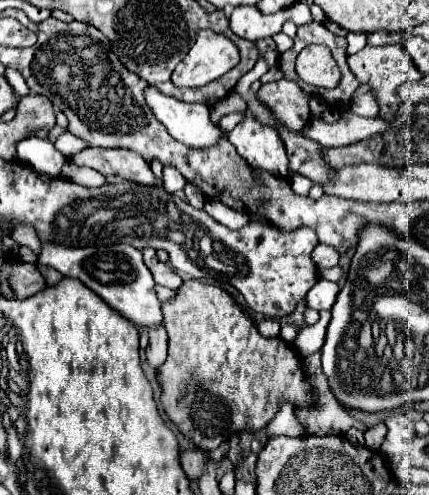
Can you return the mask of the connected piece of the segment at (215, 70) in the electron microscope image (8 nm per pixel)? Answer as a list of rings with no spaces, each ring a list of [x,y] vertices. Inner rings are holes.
[[[210,29],[198,31],[196,43],[173,71],[171,81],[177,87],[197,88],[220,79],[240,61],[238,47],[224,35]]]

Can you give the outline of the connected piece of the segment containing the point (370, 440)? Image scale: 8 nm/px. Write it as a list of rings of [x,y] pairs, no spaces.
[[[378,423],[374,427],[368,429],[364,433],[366,447],[372,451],[378,451],[380,445],[382,445],[384,441],[386,433],[387,433],[387,427],[384,423]]]

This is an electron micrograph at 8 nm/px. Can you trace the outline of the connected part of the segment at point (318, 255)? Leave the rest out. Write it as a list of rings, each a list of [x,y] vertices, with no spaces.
[[[320,243],[314,249],[312,259],[314,259],[314,263],[316,263],[318,269],[322,269],[322,267],[334,267],[334,265],[338,265],[338,251],[334,251],[330,245],[322,245]]]

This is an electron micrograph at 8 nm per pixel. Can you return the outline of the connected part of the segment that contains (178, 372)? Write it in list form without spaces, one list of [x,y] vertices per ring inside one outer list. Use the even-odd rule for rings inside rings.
[[[194,279],[184,281],[176,291],[176,297],[162,303],[162,311],[168,333],[168,359],[160,371],[162,405],[172,423],[196,447],[212,451],[234,433],[244,429],[258,431],[266,427],[268,421],[276,415],[280,399],[290,401],[294,407],[312,403],[310,383],[306,383],[306,373],[302,371],[298,353],[278,337],[262,337],[256,325],[242,313],[242,309],[224,289]]]

